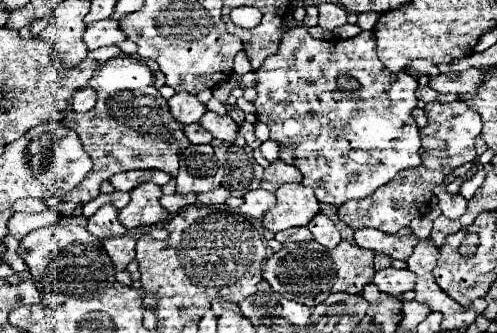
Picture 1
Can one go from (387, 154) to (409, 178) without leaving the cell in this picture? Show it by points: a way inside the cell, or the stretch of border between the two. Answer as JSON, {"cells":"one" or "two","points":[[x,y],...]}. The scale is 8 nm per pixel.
{"cells":"two","points":[[371,195],[376,192],[376,189],[392,181],[400,171],[408,169],[408,167],[420,165],[420,131]]}

